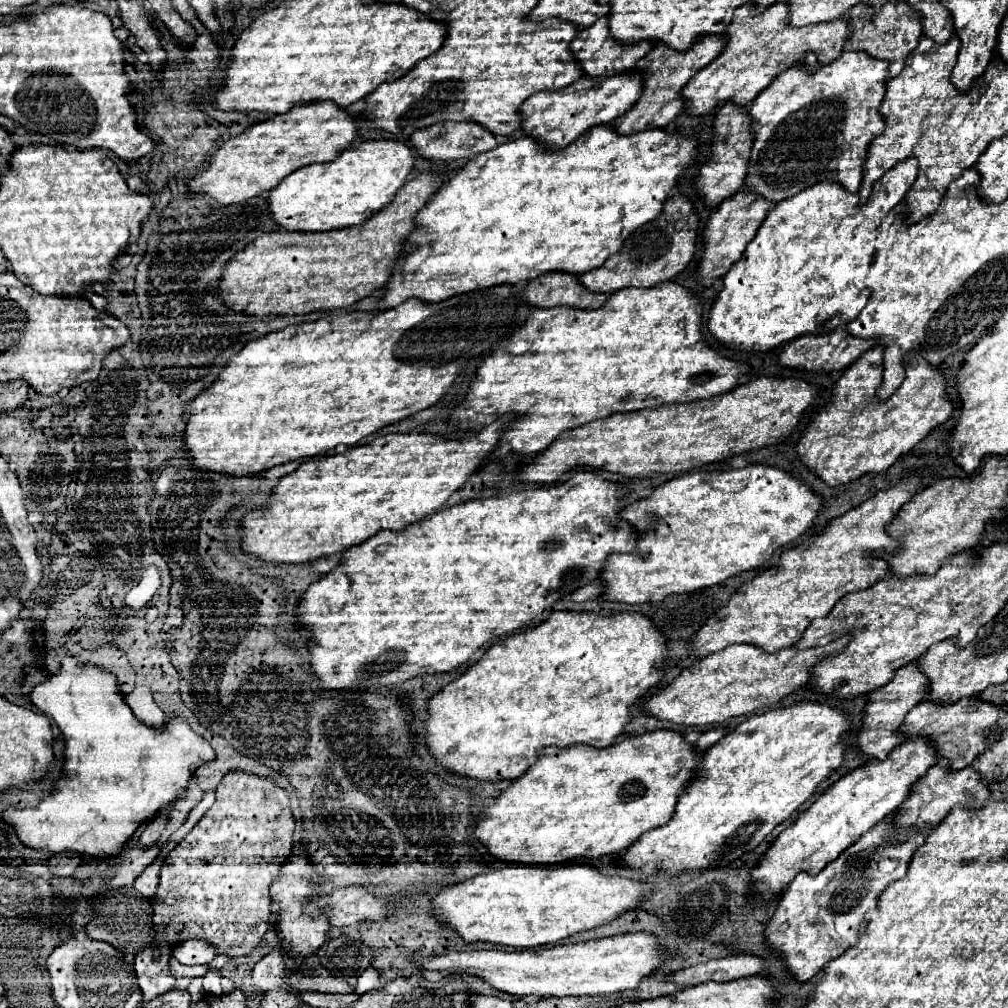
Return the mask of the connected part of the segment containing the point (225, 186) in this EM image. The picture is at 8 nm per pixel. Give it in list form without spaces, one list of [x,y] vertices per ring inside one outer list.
[[[333,102],[301,104],[223,142],[211,156],[209,168],[197,176],[187,176],[185,182],[189,192],[199,192],[217,200],[221,206],[231,206],[273,190],[297,168],[335,160],[353,140],[357,140],[357,130],[347,110],[337,108]]]

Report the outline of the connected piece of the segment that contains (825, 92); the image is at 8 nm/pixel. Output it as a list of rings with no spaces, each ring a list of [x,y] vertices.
[[[845,52],[845,54],[841,54],[835,62],[817,68],[813,74],[809,74],[809,70],[805,70],[803,66],[801,66],[801,68],[799,68],[799,66],[793,66],[793,70],[785,70],[785,74],[779,74],[779,76],[775,78],[775,82],[773,82],[769,88],[765,88],[765,90],[751,102],[751,106],[749,106],[749,110],[747,110],[747,114],[751,116],[751,128],[753,128],[751,132],[753,132],[755,138],[753,138],[751,158],[749,158],[749,166],[747,166],[745,184],[743,184],[743,186],[745,186],[747,190],[753,190],[755,194],[761,194],[761,198],[769,198],[769,202],[777,202],[777,204],[779,204],[779,202],[783,202],[783,200],[799,194],[801,190],[813,186],[815,182],[819,182],[819,178],[827,178],[827,172],[829,172],[833,182],[837,182],[837,184],[841,184],[841,186],[847,186],[849,192],[857,194],[857,192],[859,192],[859,186],[861,186],[861,176],[863,176],[863,174],[861,174],[861,164],[865,162],[865,152],[867,152],[871,140],[873,140],[877,134],[881,134],[881,132],[883,132],[883,126],[885,126],[885,122],[883,122],[883,118],[881,118],[881,114],[879,114],[877,108],[879,108],[879,104],[881,104],[881,100],[883,100],[883,96],[885,96],[885,82],[887,82],[885,78],[887,78],[887,74],[889,74],[889,66],[887,66],[885,60],[871,58],[869,54],[863,54],[863,52]]]

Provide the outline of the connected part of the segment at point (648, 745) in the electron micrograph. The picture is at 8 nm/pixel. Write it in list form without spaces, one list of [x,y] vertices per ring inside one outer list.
[[[653,730],[653,732],[645,732],[639,736],[631,736],[625,738],[613,746],[607,748],[591,748],[591,746],[569,746],[569,750],[557,750],[557,746],[549,746],[545,750],[537,750],[537,762],[533,766],[529,766],[529,770],[525,770],[523,776],[519,776],[517,780],[513,780],[513,784],[503,790],[495,804],[483,808],[483,812],[477,818],[475,824],[475,838],[487,848],[487,852],[499,860],[499,862],[515,862],[515,864],[565,864],[571,862],[575,858],[603,858],[603,856],[617,856],[623,850],[627,850],[643,832],[653,830],[665,822],[669,822],[669,818],[673,816],[675,804],[679,794],[687,788],[687,784],[691,782],[691,772],[699,762],[699,754],[693,750],[691,744],[685,742],[685,738],[673,730]]]

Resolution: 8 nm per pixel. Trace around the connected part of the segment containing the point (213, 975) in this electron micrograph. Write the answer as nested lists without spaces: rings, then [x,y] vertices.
[[[209,968],[209,973],[203,977],[204,992],[210,995],[222,994],[221,978],[220,970]]]

